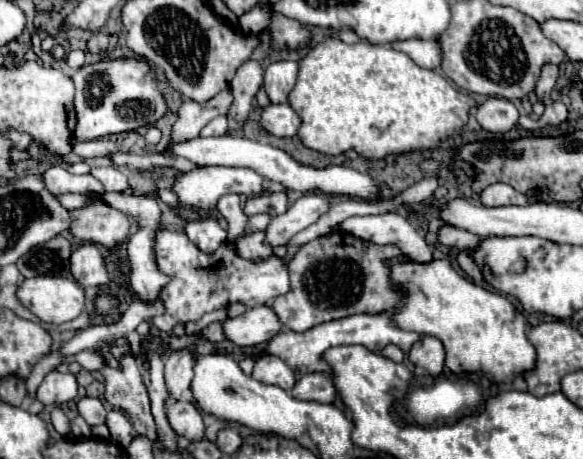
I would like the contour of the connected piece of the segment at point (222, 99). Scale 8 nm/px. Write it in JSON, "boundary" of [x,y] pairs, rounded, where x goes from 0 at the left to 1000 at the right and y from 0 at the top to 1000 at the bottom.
{"boundary":[[[395,194],[377,198],[374,207],[367,207],[353,224],[319,220],[309,233],[305,264],[295,277],[295,303],[292,303],[292,312],[309,312],[309,307],[322,307],[322,303],[340,298],[343,281],[350,272],[357,272],[367,255],[377,255],[377,251],[388,255],[391,251],[398,220],[401,220],[401,207],[398,207]]]}

